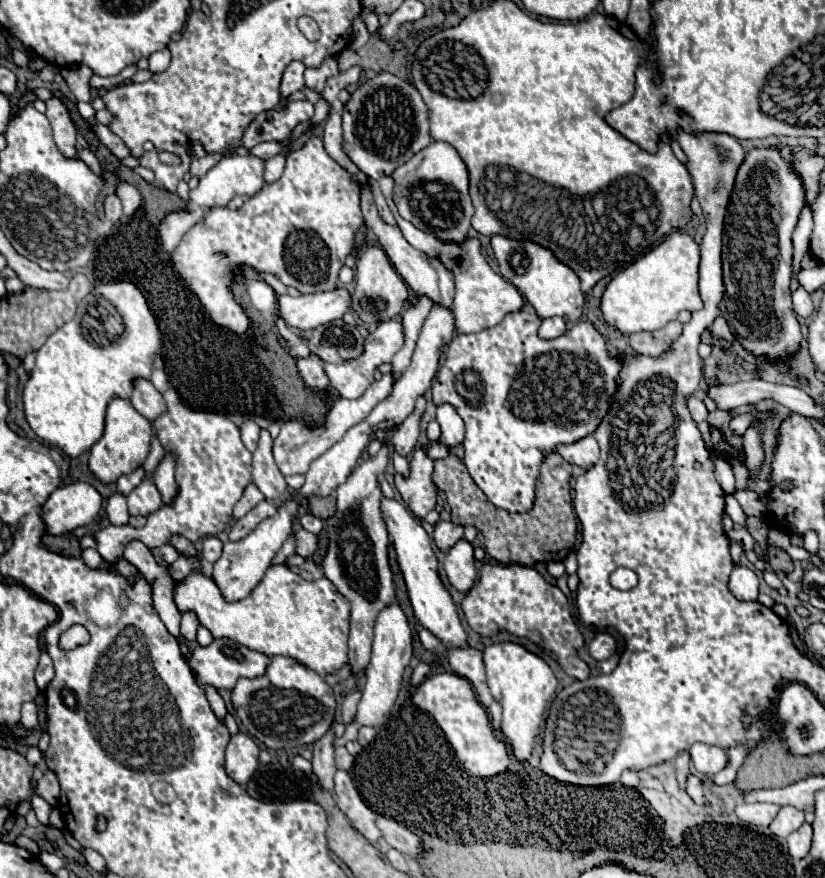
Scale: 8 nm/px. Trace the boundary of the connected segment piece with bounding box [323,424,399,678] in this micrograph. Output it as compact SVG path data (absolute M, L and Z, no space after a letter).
M399 424L385 430L385 438L375 456L369 456L357 466L345 484L337 488L337 510L325 520L329 536L329 548L323 558L323 572L335 584L335 588L351 602L351 634L349 634L349 666L355 678L361 678L367 670L373 642L373 626L383 608L395 602L393 574L387 560L389 536L381 514L381 482L389 464L391 436Z

